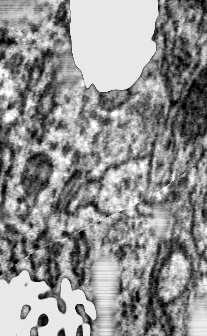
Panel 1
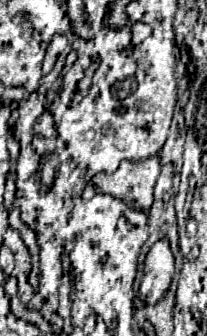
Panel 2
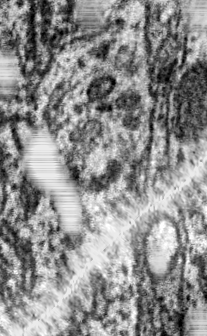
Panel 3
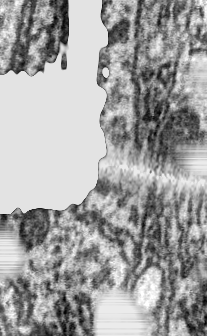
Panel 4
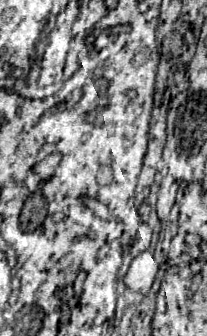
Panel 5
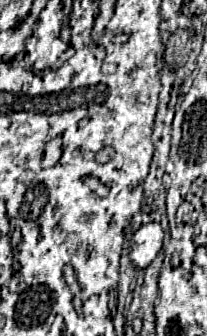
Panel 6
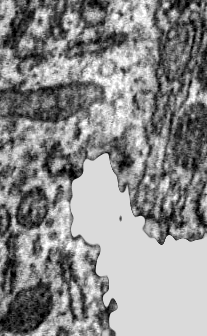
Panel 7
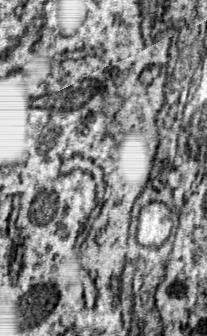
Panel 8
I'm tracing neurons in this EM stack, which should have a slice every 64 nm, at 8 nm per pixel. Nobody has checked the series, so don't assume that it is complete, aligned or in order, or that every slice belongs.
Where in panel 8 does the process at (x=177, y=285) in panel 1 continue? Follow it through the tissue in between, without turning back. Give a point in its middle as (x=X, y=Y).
(x=156, y=222)

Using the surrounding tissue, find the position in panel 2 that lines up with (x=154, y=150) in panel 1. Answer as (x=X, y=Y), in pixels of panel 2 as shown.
(x=168, y=140)

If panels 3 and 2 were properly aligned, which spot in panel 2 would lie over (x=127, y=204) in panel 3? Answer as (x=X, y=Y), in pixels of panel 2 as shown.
(x=133, y=204)

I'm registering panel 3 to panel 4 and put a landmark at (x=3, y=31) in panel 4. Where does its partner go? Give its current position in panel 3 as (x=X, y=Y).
(x=10, y=2)

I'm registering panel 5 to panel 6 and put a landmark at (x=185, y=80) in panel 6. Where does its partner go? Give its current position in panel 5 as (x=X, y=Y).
(x=178, y=79)

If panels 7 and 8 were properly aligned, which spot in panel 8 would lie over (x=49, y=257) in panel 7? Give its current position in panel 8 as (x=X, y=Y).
(x=63, y=249)

